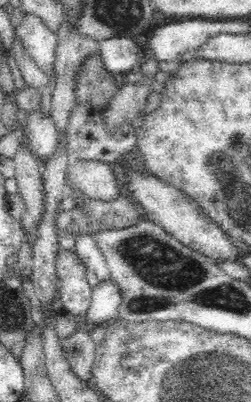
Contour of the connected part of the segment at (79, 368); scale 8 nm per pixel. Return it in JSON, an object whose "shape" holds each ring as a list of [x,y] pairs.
{"shape":[[[82,326],[72,335],[61,341],[62,351],[70,362],[72,372],[82,382],[92,382],[91,369],[95,360],[97,345],[94,344],[89,334],[89,328]]]}

